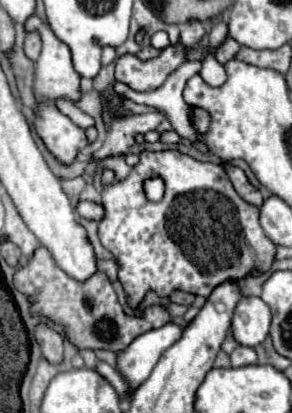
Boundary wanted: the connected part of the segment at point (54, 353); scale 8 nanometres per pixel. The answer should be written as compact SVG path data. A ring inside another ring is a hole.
M37 326L35 330L37 344L41 346L43 358L51 364L59 364L63 360L63 336L59 332L53 332L47 326Z

